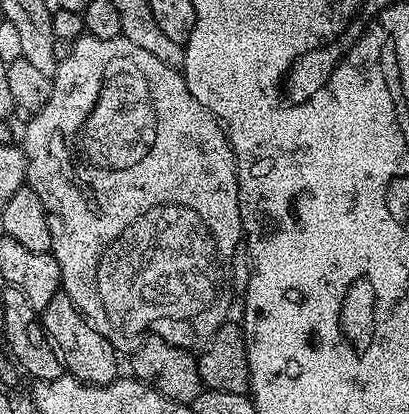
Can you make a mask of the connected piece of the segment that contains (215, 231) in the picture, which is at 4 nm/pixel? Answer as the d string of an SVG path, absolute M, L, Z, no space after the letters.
M88 34L81 35L72 41L69 53L60 57L57 72L53 75L53 89L51 98L47 98L47 106L43 106L33 113L29 124L24 125L25 157L29 163L27 177L28 187L39 194L39 202L43 202L47 214L47 226L51 226L51 251L53 257L59 262L59 274L61 278L69 278L73 270L79 270L79 258L83 256L83 272L81 274L93 274L93 262L97 258L97 252L115 236L119 234L127 224L139 222L143 226L143 234L155 234L159 248L171 250L171 264L169 268L159 270L161 288L169 288L173 296L173 306L169 306L169 312L161 308L161 322L154 323L155 330L199 330L203 332L203 338L207 342L219 330L221 324L230 319L229 296L231 297L231 285L229 283L229 264L233 260L235 250L242 243L241 211L239 210L239 186L237 185L237 160L233 157L233 148L229 144L229 137L225 135L218 120L203 106L203 102L197 101L195 94L187 90L187 82L184 75L178 69L167 66L155 58L155 54L147 54L140 46L135 46L123 35L115 38L95 38Z

